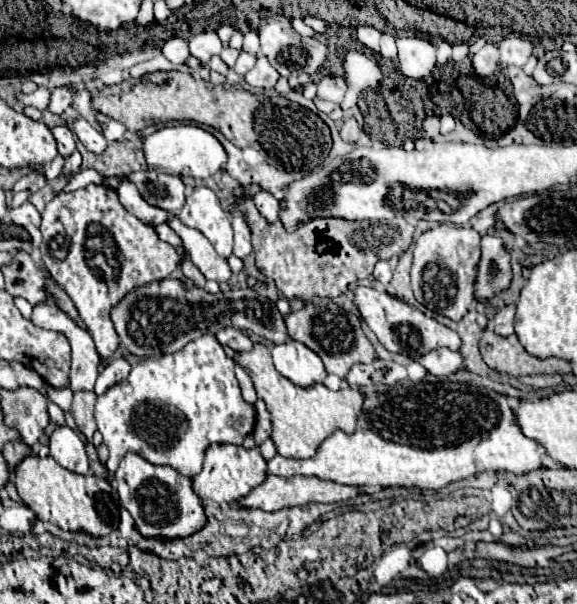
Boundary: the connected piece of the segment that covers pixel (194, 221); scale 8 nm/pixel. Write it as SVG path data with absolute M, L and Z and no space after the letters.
M201 186L197 192L191 192L179 220L191 228L199 228L207 240L213 244L219 256L229 258L233 250L233 228L229 216L223 212L219 198L213 190Z

